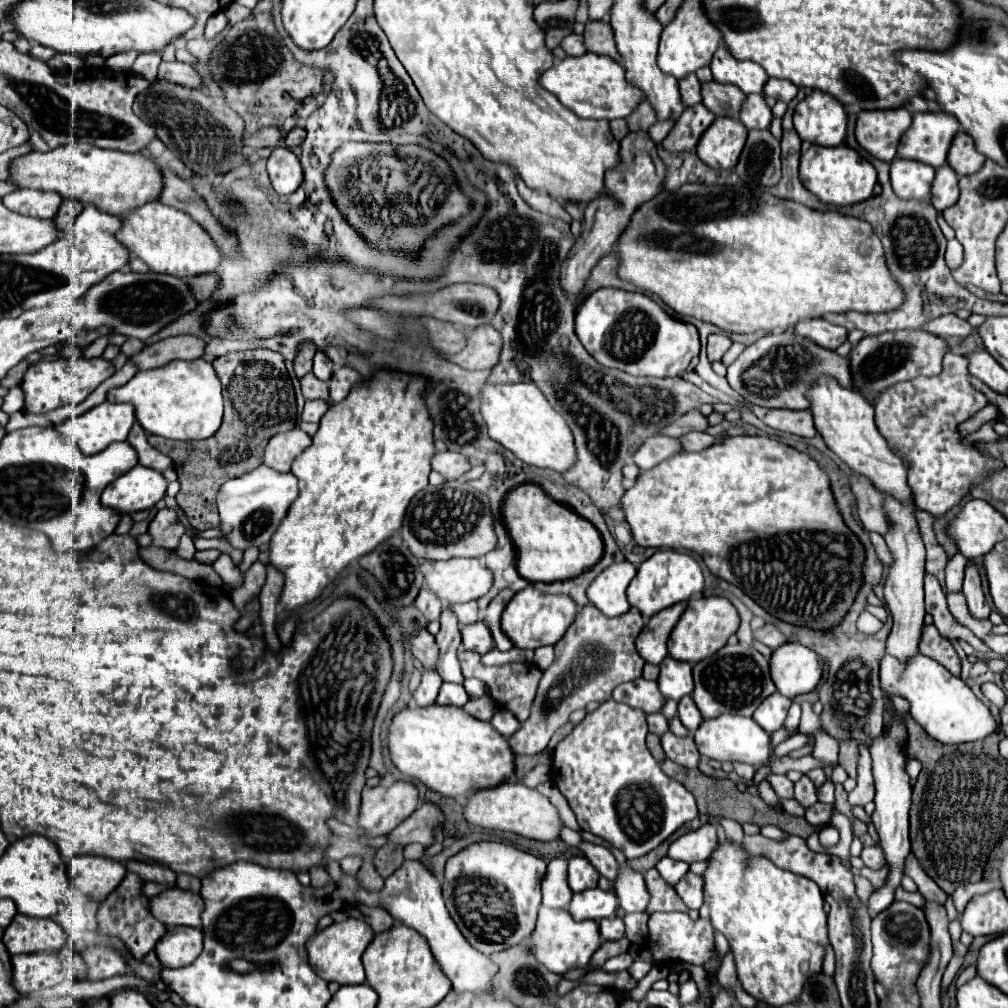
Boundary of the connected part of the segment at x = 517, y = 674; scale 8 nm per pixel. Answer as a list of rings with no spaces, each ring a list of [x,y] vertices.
[[[461,650],[459,652],[459,664],[461,664],[461,670],[463,670],[463,676],[465,678],[479,678],[487,684],[489,688],[489,696],[505,710],[513,712],[517,716],[519,722],[525,722],[531,714],[531,704],[533,704],[533,698],[535,698],[535,692],[537,692],[537,684],[539,684],[539,678],[541,678],[541,670],[533,664],[533,666],[527,666],[527,664],[503,664],[503,666],[483,666],[481,656],[475,654],[475,652],[469,652],[469,650]]]

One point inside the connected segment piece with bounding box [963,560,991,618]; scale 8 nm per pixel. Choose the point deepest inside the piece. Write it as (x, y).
(972, 589)

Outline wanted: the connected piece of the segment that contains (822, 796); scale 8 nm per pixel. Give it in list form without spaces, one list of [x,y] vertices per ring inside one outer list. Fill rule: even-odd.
[[[831,781],[825,782],[825,784],[817,792],[818,801],[835,804],[835,795],[834,795],[834,783]]]

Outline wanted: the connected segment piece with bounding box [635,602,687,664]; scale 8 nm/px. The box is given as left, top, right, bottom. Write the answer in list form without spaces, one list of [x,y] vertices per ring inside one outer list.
[[[679,602],[671,608],[665,608],[651,616],[651,620],[645,624],[641,634],[637,636],[637,650],[649,664],[659,664],[667,656],[667,638],[681,618],[683,610],[687,608],[687,602]]]

